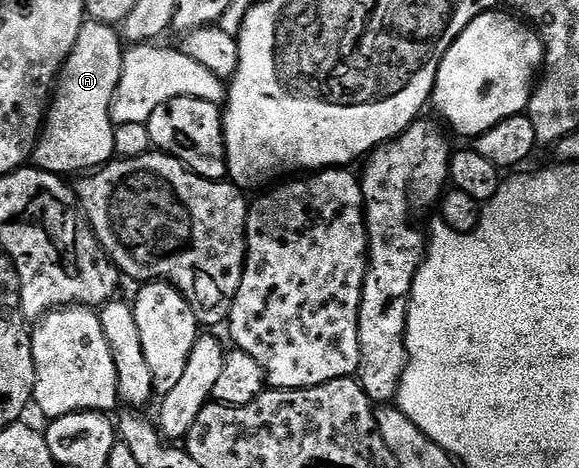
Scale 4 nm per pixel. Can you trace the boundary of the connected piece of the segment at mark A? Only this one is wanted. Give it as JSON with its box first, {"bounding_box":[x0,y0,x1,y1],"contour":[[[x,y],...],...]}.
{"bounding_box":[31,22,125,177],"contour":[[[84,22],[74,49],[70,49],[70,57],[66,57],[56,77],[44,126],[32,151],[31,162],[40,170],[61,177],[79,176],[112,162],[116,129],[110,117],[110,105],[122,77],[125,50],[121,32],[113,24]]]}

